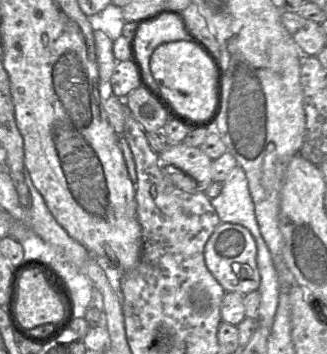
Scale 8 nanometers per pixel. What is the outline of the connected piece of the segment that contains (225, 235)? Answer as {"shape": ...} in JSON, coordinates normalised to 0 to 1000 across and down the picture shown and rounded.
{"shape":[[[673,630],[630,684],[624,734],[633,757],[691,825],[731,825],[752,833],[789,819],[795,774],[783,740],[783,686],[746,638]]]}

